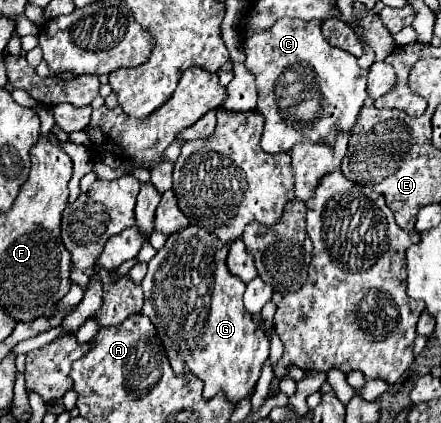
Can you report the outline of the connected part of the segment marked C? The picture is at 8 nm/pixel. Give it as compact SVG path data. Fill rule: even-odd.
M279 19L279 23L275 23L275 27L271 27L271 31L261 31L259 35L253 35L251 39L243 41L243 49L245 49L245 67L255 75L255 81L257 81L257 93L259 93L259 101L257 101L257 109L265 115L265 131L263 131L263 137L261 137L261 147L263 151L267 153L281 153L281 151L291 151L295 145L299 143L323 143L323 141L329 141L333 143L337 139L337 133L351 133L353 127L357 125L357 119L359 119L359 111L363 107L363 101L367 99L367 71L359 69L357 65L357 57L353 57L351 53L343 51L343 49L337 49L337 47L331 47L323 35L321 35L321 21L299 21L299 19Z

